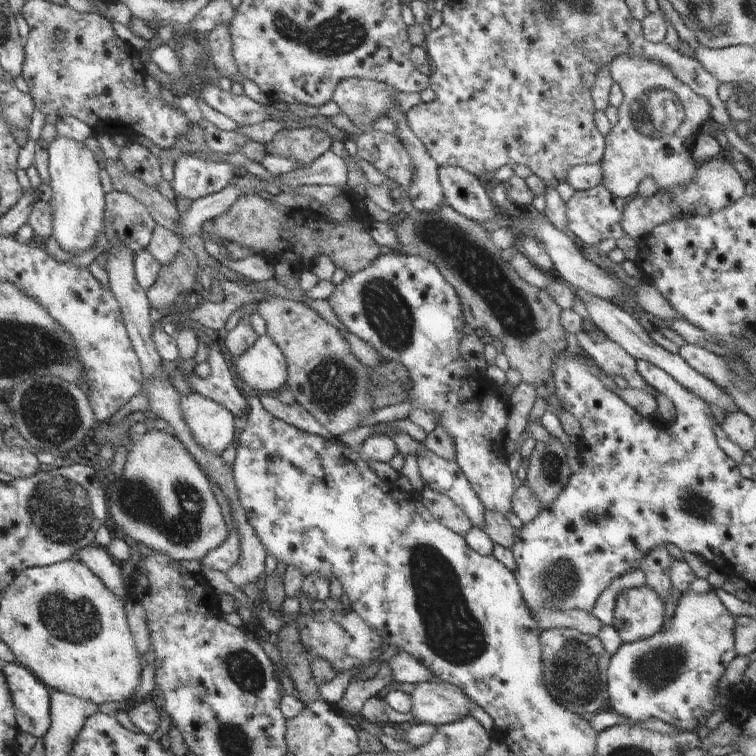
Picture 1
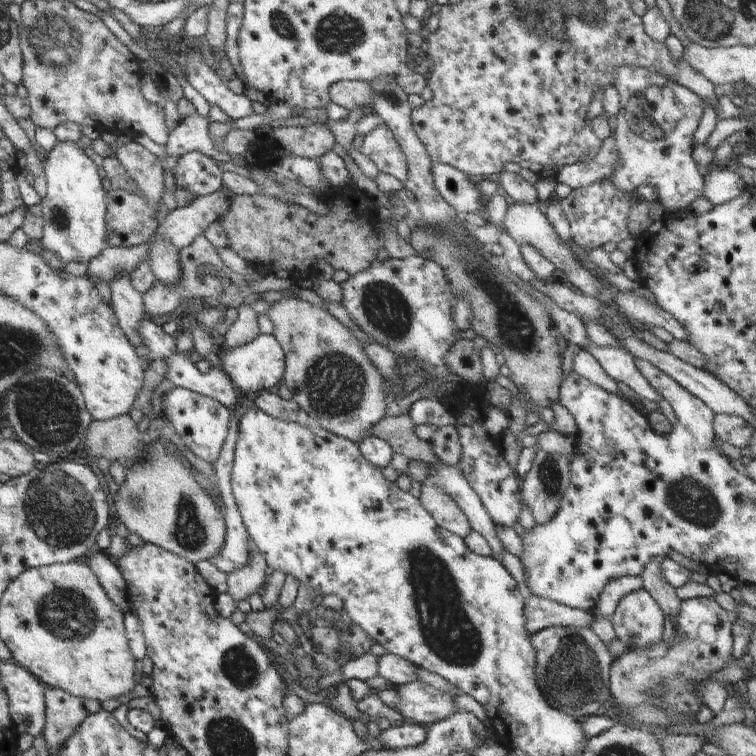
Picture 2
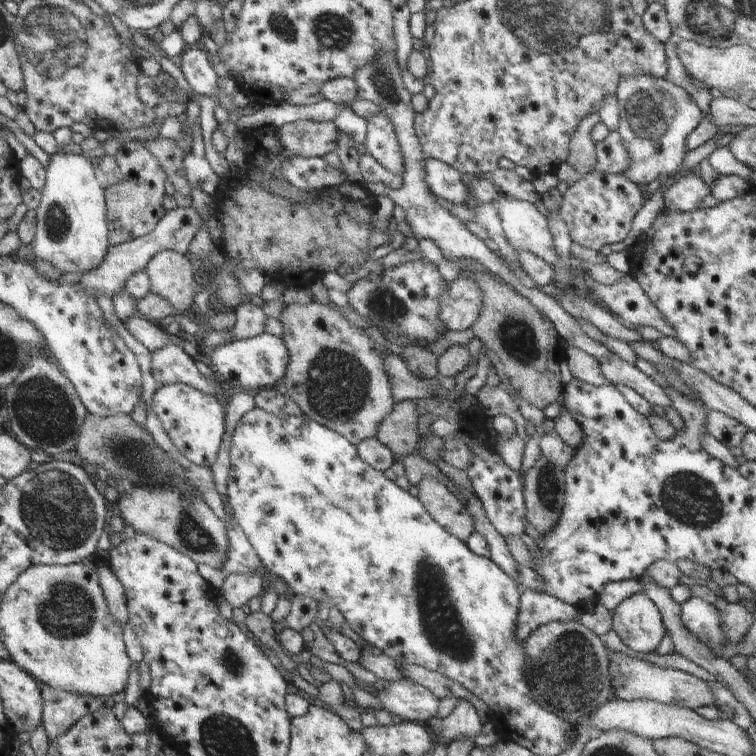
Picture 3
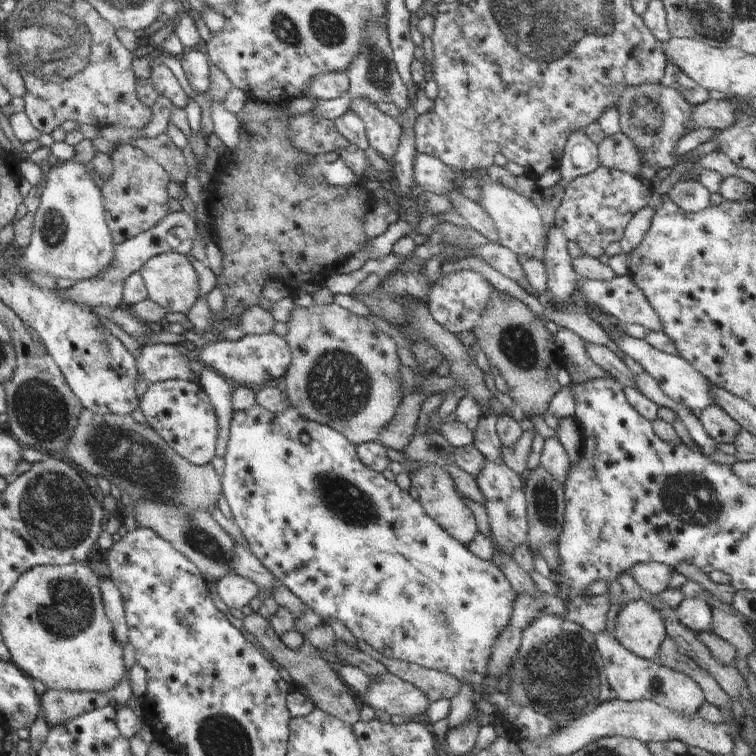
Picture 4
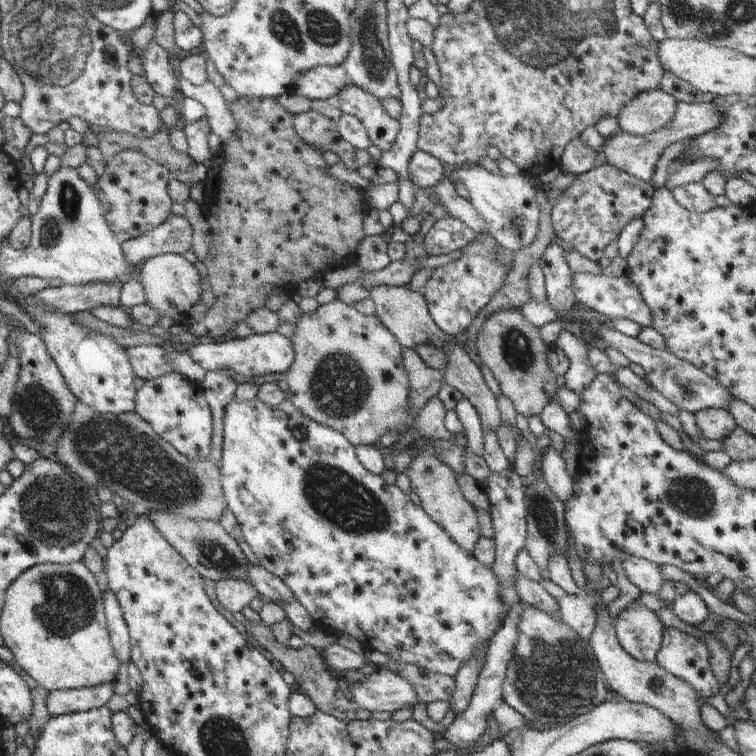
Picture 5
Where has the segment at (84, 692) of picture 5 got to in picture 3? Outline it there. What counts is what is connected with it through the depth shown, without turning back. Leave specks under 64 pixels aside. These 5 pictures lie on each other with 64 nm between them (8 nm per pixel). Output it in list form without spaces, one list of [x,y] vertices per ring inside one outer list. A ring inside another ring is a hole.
[[[45,686],[41,691],[42,726],[51,741],[66,733],[81,717],[99,710],[108,697],[68,693]]]

